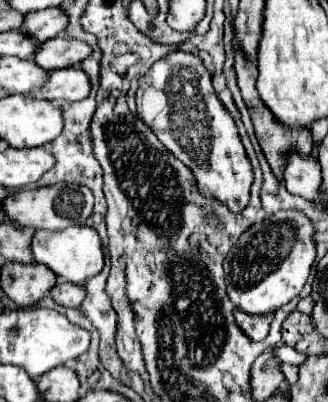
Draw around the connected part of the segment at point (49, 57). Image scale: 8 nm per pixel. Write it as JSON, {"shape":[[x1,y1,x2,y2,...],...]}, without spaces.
{"shape":[[60,34,38,46,34,54,34,62,44,70,60,70,60,68,78,66,80,60,90,56,90,52,92,52,90,46,84,44,82,40,64,38]]}

